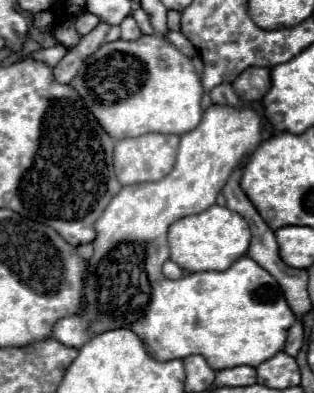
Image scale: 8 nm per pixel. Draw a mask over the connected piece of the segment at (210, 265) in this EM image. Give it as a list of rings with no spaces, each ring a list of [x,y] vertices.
[[[211,205],[207,211],[199,215],[189,215],[175,221],[169,227],[169,247],[171,247],[171,261],[175,261],[183,271],[225,271],[229,269],[239,257],[243,257],[249,249],[251,231],[247,221],[219,205]]]

